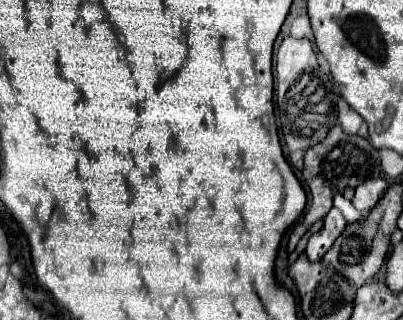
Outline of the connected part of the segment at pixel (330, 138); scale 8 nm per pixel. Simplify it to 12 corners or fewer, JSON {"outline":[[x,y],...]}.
{"outline":[[334,126],[306,150],[302,178],[312,194],[288,252],[324,220],[334,194],[380,178],[380,154]]}

